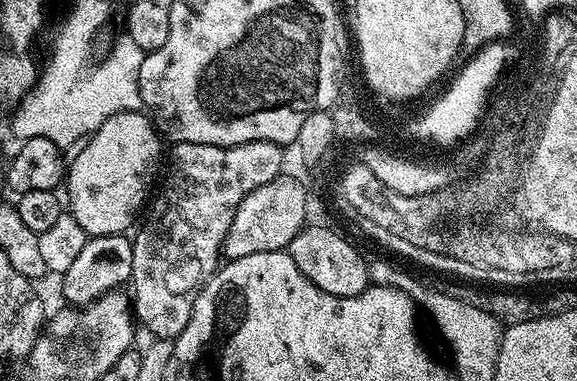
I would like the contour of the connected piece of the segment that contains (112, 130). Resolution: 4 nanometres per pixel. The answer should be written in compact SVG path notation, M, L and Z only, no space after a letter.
M143 111L119 112L106 118L106 122L83 141L81 152L73 160L71 157L66 168L66 208L89 236L124 234L137 223L153 191L152 179L160 160L159 139L153 121Z

